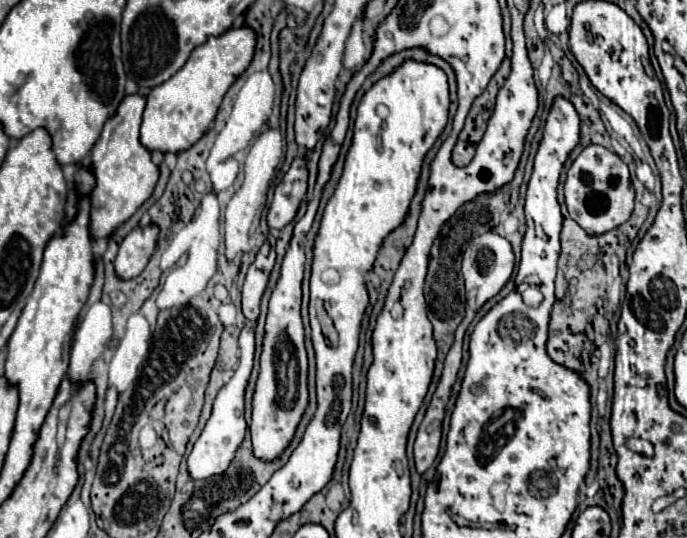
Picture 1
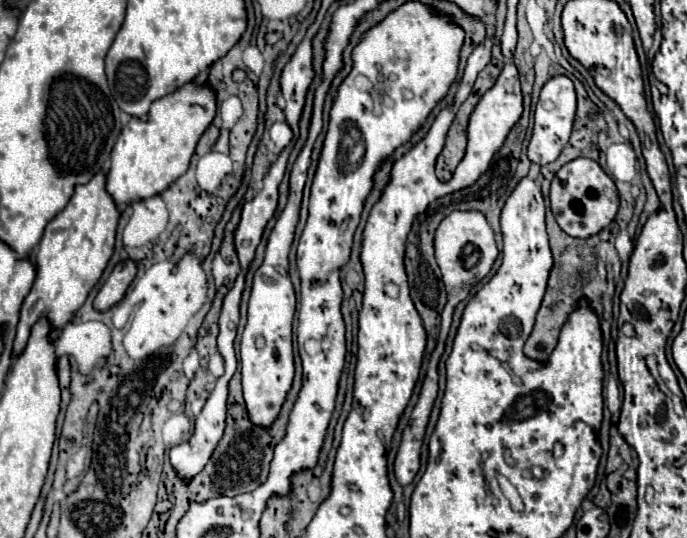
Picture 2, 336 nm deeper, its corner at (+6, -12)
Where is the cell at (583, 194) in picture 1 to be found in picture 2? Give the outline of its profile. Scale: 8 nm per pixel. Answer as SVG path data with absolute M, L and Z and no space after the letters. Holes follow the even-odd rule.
M576 158L564 164L552 178L552 186L550 186L552 214L558 226L574 238L588 238L598 234L602 228L606 228L618 212L618 202L620 200L614 180L600 168L598 162L590 158Z

